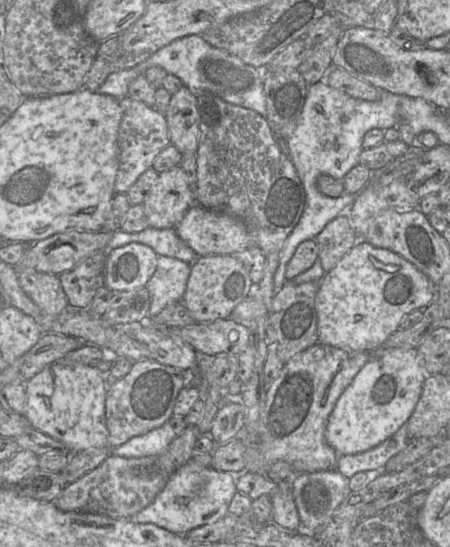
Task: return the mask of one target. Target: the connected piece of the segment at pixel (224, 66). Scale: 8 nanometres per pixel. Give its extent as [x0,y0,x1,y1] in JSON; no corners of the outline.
[98,35,266,118]

